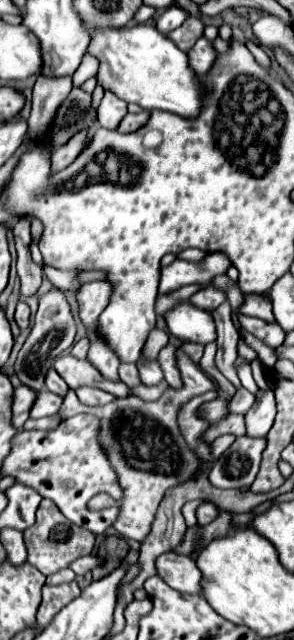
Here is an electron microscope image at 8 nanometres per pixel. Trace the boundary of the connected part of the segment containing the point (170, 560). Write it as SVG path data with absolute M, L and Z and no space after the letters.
M164 553L156 559L158 575L180 593L200 593L202 575L196 561L180 553Z

